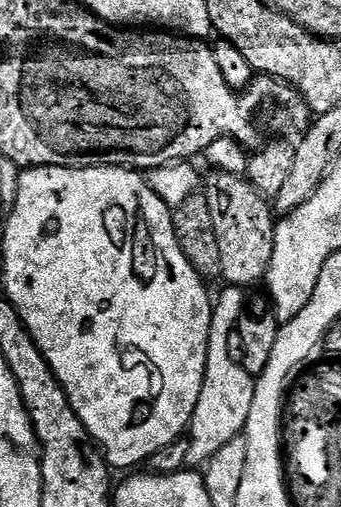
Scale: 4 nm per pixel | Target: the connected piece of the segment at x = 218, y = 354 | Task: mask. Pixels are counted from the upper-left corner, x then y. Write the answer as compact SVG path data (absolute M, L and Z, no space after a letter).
M230 285L224 286L224 288L224 291L219 295L219 299L217 295L213 303L205 377L201 385L201 397L197 397L197 409L193 413L189 428L191 445L186 466L191 469L202 468L222 447L229 445L229 441L233 441L233 437L243 435L247 418L251 416L250 406L247 405L243 405L243 407L223 407L227 403L227 391L225 388L219 387L219 371L225 370L227 362L231 359L231 351L227 348L227 342L230 339L232 342L233 332L236 330L240 317L245 313L245 307L243 307L244 288Z

